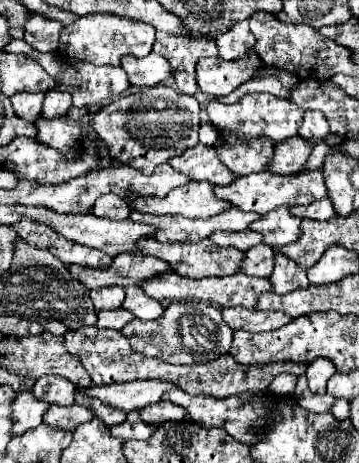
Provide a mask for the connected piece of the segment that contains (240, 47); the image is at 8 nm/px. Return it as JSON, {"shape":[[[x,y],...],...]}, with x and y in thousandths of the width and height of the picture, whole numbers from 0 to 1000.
{"shape":[[[666,48],[655,52],[638,69],[627,69],[621,78],[610,78],[599,86],[604,104],[610,104],[610,121],[621,130],[655,130],[655,125],[677,125],[705,108],[710,82],[694,65],[688,48]]]}

